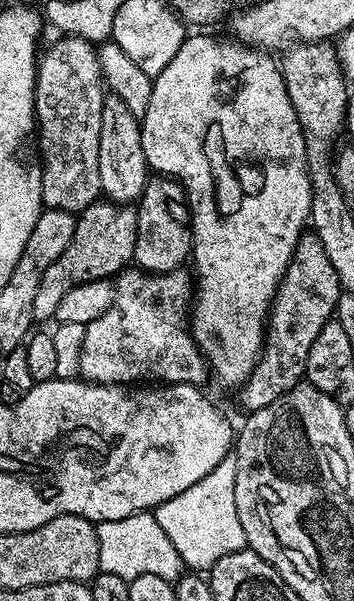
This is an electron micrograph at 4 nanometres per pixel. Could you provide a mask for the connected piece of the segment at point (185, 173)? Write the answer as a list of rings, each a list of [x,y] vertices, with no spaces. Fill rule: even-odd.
[[[195,34],[192,36],[184,37],[181,48],[177,52],[177,56],[173,56],[173,60],[169,60],[169,64],[164,70],[154,78],[152,81],[152,96],[149,98],[149,108],[145,112],[141,119],[141,125],[139,131],[141,132],[141,148],[145,152],[145,160],[148,167],[156,175],[166,176],[168,178],[174,178],[183,184],[183,191],[187,194],[187,207],[191,210],[191,245],[193,247],[193,263],[195,262],[195,270],[193,269],[194,277],[197,281],[194,283],[193,290],[193,305],[189,310],[189,329],[191,337],[195,340],[195,345],[199,347],[199,353],[203,355],[210,373],[215,374],[215,378],[223,386],[232,386],[232,388],[238,388],[247,381],[247,378],[253,372],[255,363],[258,362],[260,354],[263,352],[263,339],[265,337],[265,331],[267,329],[267,319],[271,313],[271,303],[275,300],[275,293],[279,287],[279,282],[285,276],[285,272],[289,268],[291,263],[291,257],[293,252],[297,248],[299,238],[305,233],[305,227],[308,225],[311,217],[311,178],[307,175],[307,149],[305,148],[305,140],[303,139],[303,129],[301,124],[297,120],[297,112],[293,108],[293,104],[289,100],[289,92],[285,88],[285,80],[283,79],[283,71],[277,65],[270,53],[262,48],[256,48],[254,46],[244,46],[242,42],[238,40],[230,40],[231,42],[222,42],[219,38],[210,38],[207,34]]]

